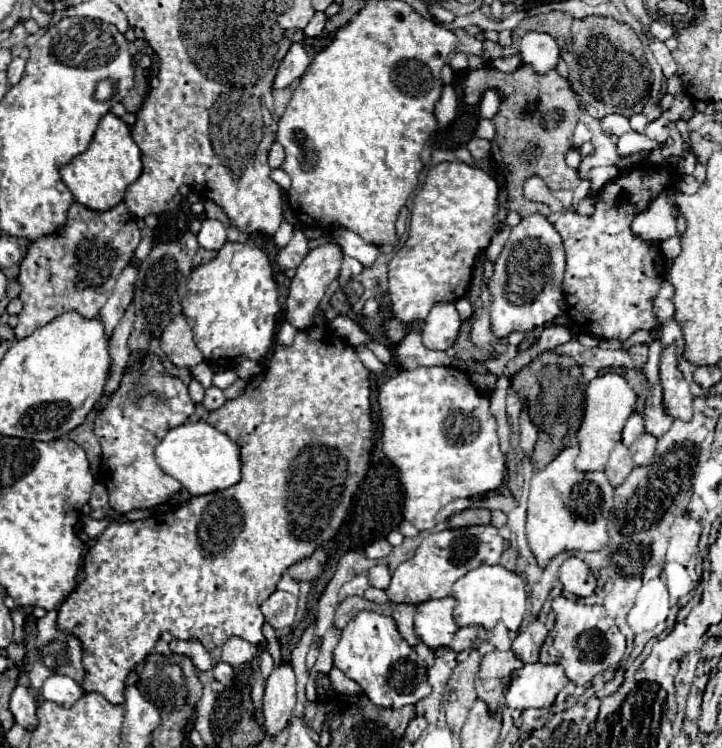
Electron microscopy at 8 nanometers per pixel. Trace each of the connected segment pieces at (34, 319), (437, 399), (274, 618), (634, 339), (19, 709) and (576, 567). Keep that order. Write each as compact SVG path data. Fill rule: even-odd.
M74 202L68 210L66 224L58 232L28 242L28 252L20 264L18 276L24 308L14 328L16 338L30 336L68 310L78 310L86 318L94 318L112 294L116 278L132 260L138 244L140 228L126 202L106 212L84 210L82 204Z
M418 366L414 370L402 370L396 376L392 376L390 380L386 380L384 386L378 390L378 404L380 404L380 414L382 414L382 450L390 458L390 462L400 470L400 482L402 482L402 486L406 490L404 518L408 522L412 522L420 532L434 528L434 516L448 502L452 502L456 498L474 498L474 496L486 494L490 490L498 490L504 484L506 458L504 458L504 454L500 452L500 446L498 446L496 420L492 418L492 414L488 410L488 398L478 394L478 390L472 386L472 382L468 380L468 376L464 372L460 372L460 370L452 368L452 366L442 366L442 368L438 368L438 366Z
M276 590L268 600L262 602L260 608L262 608L266 622L278 630L278 628L292 626L294 616L296 616L296 604L298 604L296 596Z
M638 330L636 334L632 334L630 338L628 338L628 342L624 342L624 350L628 350L632 344L650 344L654 338L652 338L652 334L648 332L648 330Z
M18 684L12 692L12 698L10 698L10 712L14 714L16 722L24 728L34 728L38 718L36 718L36 702L30 694L30 690L22 684Z
M578 556L568 558L562 566L560 566L560 582L564 586L564 590L584 598L594 594L596 590L596 578L590 570L590 566L580 560Z

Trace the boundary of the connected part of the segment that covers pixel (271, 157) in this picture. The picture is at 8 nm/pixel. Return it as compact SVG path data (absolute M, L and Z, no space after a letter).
M274 142L270 148L270 154L268 154L268 164L270 164L270 168L280 168L282 162L284 162L284 148L278 142Z

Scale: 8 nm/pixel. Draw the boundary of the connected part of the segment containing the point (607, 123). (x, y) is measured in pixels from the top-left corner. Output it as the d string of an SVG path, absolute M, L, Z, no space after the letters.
M608 114L606 118L602 118L602 132L608 136L622 136L624 132L630 130L628 118L620 116L620 114Z

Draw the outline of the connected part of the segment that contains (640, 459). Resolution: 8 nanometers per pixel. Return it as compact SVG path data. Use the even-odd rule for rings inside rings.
M642 434L642 438L638 438L632 446L630 446L630 452L632 452L632 458L638 466L644 466L644 464L650 464L652 460L652 454L654 454L654 448L656 448L656 438L652 434Z

